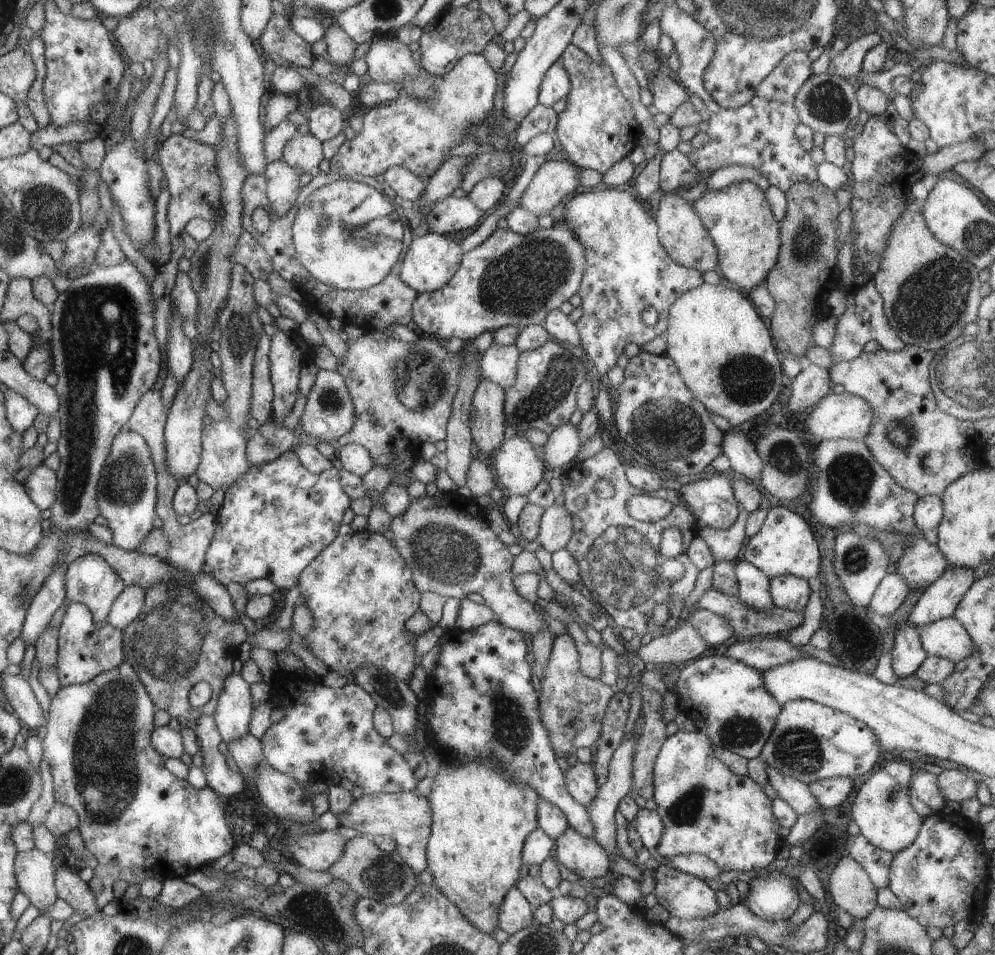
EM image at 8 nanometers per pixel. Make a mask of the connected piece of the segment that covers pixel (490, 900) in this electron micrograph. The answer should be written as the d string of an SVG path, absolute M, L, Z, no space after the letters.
M480 760L467 763L459 762L459 764L460 766L458 768L451 768L450 765L442 764L442 768L439 769L435 776L435 787L433 788L433 791L428 794L433 812L433 823L427 846L427 872L432 873L434 880L433 885L460 909L460 912L464 915L465 919L475 925L475 927L483 933L494 936L494 930L499 927L498 915L500 907L504 902L504 897L512 887L516 886L516 882L518 882L518 878L520 878L520 870L522 870L522 866L524 866L522 853L526 837L539 826L537 802L540 796L528 785L522 785L517 781L512 781L509 777L504 777L503 773L497 770L497 765L491 761Z

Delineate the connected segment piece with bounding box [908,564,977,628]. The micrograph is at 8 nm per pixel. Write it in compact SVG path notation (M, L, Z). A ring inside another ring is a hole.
M949 564L937 580L927 586L924 594L912 609L908 622L920 628L932 621L952 617L956 605L961 601L961 598L964 598L964 593L971 587L971 584L974 584L976 579L975 569Z

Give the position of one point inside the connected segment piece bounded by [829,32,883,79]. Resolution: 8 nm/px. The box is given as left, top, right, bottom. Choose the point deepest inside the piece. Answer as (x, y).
(849, 62)

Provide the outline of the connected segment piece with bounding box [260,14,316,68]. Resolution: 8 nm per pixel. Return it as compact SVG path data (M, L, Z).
M272 15L266 30L260 37L261 46L268 55L276 53L304 68L312 68L315 54L312 53L312 44L294 32L288 16Z

